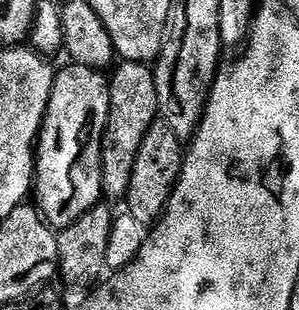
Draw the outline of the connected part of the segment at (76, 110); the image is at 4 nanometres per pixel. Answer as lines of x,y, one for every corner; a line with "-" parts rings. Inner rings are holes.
67,63
55,74
55,89
51,92
51,108
43,122
43,133
51,140
51,157
40,156
35,163
37,180
33,186
33,197
37,208
48,225
62,231
70,227
85,211
92,209
100,200
98,188
79,189
83,185
75,174
75,168
88,153
91,159
98,158
101,149
101,134
111,106
111,87
108,78
98,69

